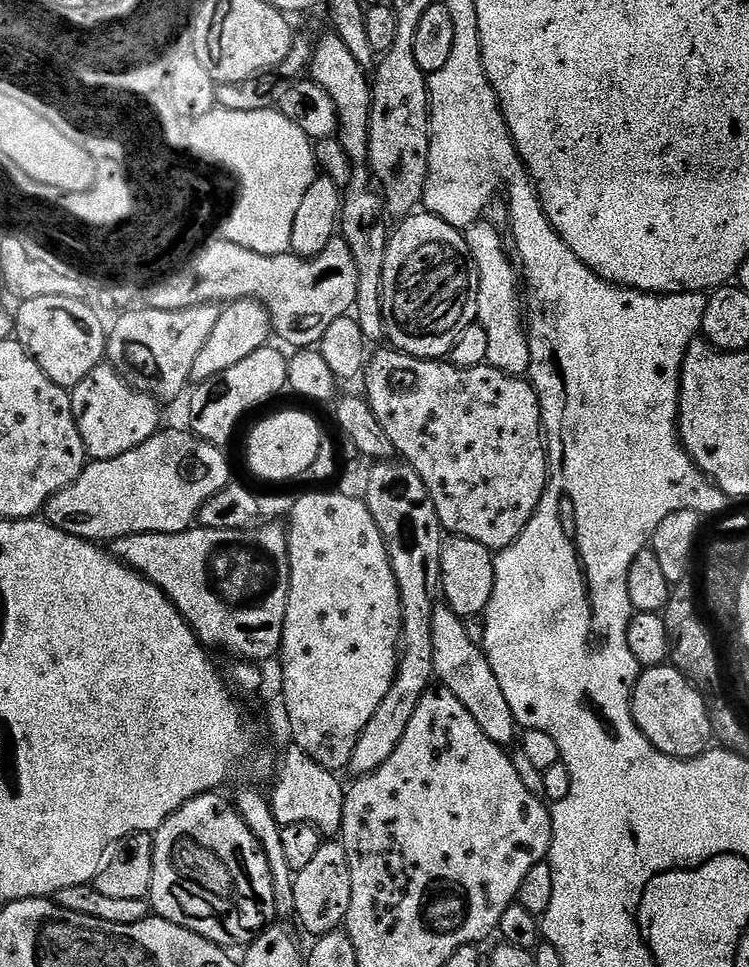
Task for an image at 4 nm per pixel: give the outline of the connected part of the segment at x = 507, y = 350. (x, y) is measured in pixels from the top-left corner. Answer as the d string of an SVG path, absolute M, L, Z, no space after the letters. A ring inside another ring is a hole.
M477 222L468 227L464 232L464 240L468 243L474 275L480 283L476 318L486 330L486 339L490 342L490 347L486 350L486 363L489 368L502 370L502 374L507 376L524 378L527 377L530 366L530 346L522 327L522 280L513 257L510 252L508 257L508 252L504 249L504 240L500 237L499 230L492 224L484 223Z

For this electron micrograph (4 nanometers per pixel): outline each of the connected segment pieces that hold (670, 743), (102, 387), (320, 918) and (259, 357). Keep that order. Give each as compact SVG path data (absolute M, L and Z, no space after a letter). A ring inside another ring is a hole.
M673 666L645 668L641 671L636 689L632 691L632 713L637 733L646 737L659 752L667 756L675 756L677 760L695 761L697 756L709 751L710 745L713 743L707 706L704 705L699 689Z
M101 362L97 368L90 370L90 374L86 374L86 378L82 378L82 382L78 382L78 386L71 389L70 395L74 422L78 426L78 434L82 434L84 451L89 461L118 458L118 454L126 454L126 450L142 446L142 442L146 442L153 434L161 431L161 401L155 400L153 396L147 396L145 392L139 392L137 388L130 387L107 362Z
M325 842L306 870L295 873L294 906L295 923L300 923L312 938L335 932L343 925L350 910L350 862L343 843Z
M272 347L254 350L254 354L250 354L250 358L242 358L238 366L230 366L230 370L222 370L222 374L214 378L199 381L196 389L191 389L188 420L192 423L191 431L199 439L217 446L227 445L227 440L235 434L240 419L247 412L254 411L259 404L274 399L280 391L288 388L288 356Z

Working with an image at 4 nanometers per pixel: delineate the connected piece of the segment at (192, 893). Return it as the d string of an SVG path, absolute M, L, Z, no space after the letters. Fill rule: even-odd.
M216 792L195 796L186 802L152 836L154 846L154 878L147 899L155 915L174 922L225 950L243 949L277 919L274 882L266 854L250 834L250 826L242 822L235 803L223 800Z

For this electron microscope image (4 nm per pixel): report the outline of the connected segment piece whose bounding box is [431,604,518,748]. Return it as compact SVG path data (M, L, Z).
M438 604L431 618L431 648L434 650L434 668L437 681L462 702L462 706L469 710L475 722L482 727L483 733L491 741L503 748L513 745L518 736L518 725L510 710L510 704L502 692L502 686L499 685L498 678L494 675L493 667L490 666L488 656L483 652L481 645L472 642L467 637L464 620L450 611L445 604Z

